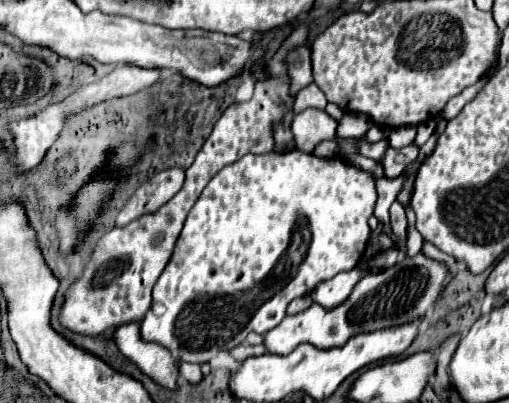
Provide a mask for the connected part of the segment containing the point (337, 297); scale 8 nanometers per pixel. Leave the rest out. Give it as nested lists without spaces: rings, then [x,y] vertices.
[[[355,266],[353,270],[349,270],[345,274],[337,274],[337,278],[329,278],[329,282],[321,282],[321,286],[317,286],[317,290],[313,290],[311,298],[313,298],[313,302],[321,304],[325,310],[333,310],[349,298],[353,286],[363,276],[365,276],[365,272],[359,266]]]

